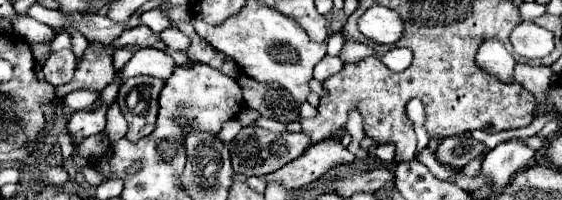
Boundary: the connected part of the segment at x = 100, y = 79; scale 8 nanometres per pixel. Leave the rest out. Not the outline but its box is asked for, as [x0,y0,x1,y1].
[56,48,116,98]

